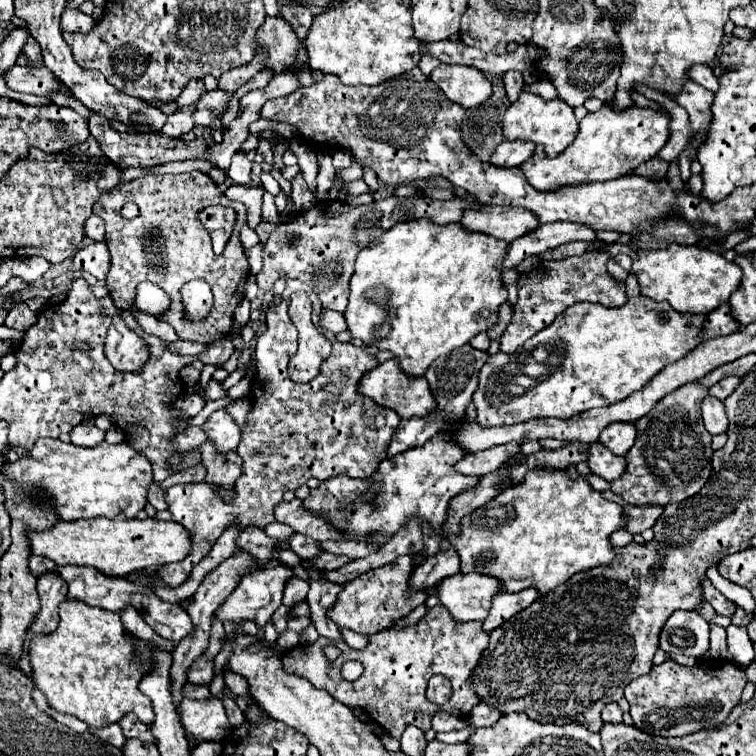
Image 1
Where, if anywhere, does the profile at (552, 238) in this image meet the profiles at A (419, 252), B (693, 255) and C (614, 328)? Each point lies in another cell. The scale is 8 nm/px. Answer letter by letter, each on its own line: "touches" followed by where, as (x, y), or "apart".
A: touches (505, 256)
B: apart
C: apart

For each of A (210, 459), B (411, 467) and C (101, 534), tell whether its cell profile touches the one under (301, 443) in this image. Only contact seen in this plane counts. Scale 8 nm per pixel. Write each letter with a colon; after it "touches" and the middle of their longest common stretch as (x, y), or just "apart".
A: touches (233, 484)
B: touches (353, 476)
C: touches (190, 549)

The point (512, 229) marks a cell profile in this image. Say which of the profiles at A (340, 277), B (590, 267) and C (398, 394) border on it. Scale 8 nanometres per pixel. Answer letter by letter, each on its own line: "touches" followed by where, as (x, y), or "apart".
A: touches (470, 209)
B: apart
C: apart

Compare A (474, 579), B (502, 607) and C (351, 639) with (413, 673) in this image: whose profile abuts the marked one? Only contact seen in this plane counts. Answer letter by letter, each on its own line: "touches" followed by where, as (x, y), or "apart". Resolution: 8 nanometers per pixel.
A: touches (456, 618)
B: touches (484, 630)
C: touches (353, 648)

